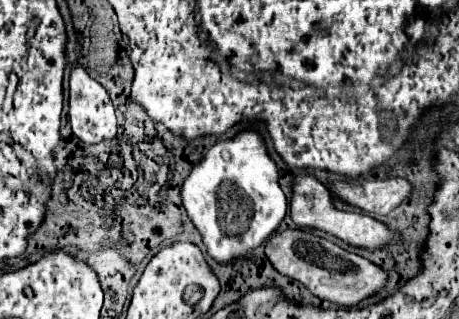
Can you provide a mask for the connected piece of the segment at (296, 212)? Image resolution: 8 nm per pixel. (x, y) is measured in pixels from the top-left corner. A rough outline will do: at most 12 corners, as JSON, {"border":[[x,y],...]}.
{"border":[[300,173],[290,217],[342,241],[384,249],[398,239],[384,223],[338,211],[328,189]]}

